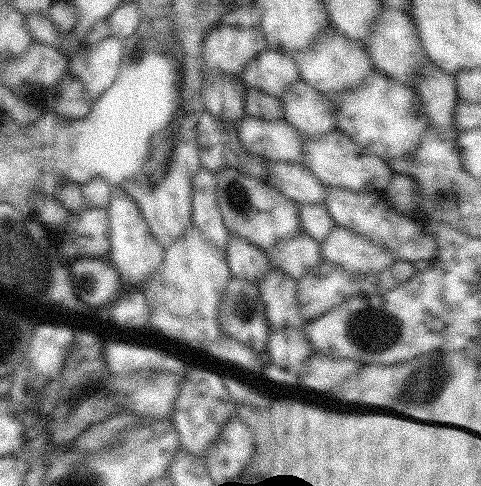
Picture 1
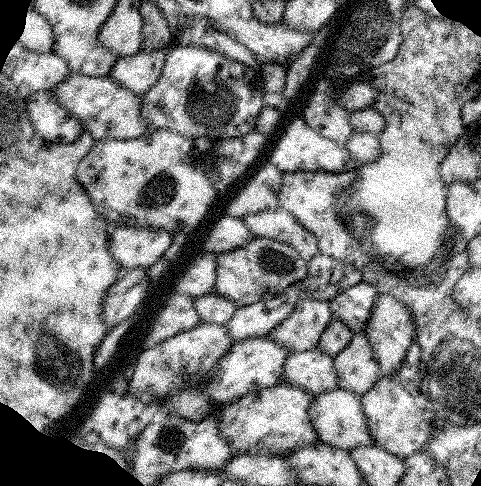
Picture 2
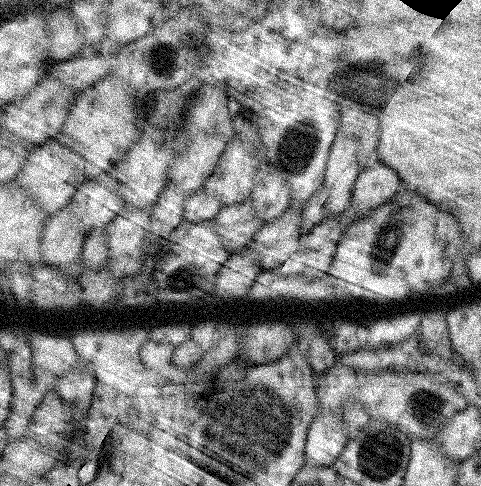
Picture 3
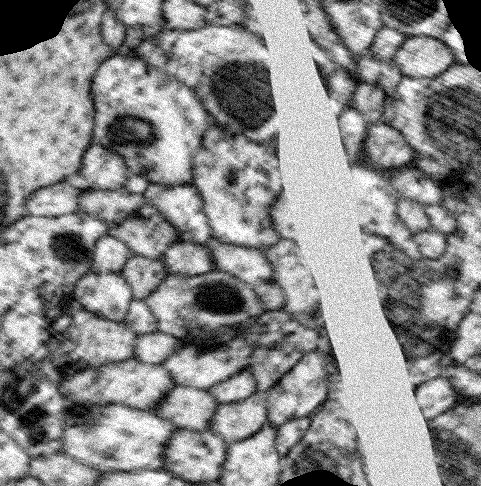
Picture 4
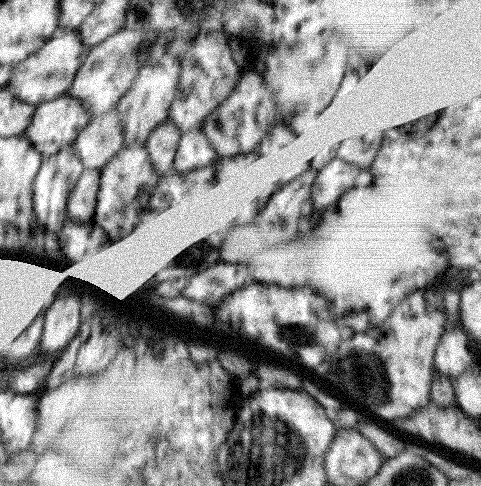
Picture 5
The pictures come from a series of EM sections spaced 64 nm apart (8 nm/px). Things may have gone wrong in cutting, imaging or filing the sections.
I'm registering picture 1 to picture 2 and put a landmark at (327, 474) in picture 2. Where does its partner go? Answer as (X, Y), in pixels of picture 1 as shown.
(408, 53)

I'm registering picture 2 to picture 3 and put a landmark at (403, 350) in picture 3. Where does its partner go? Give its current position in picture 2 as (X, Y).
(190, 40)

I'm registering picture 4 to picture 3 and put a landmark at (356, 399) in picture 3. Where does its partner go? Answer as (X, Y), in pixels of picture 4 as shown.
(379, 46)

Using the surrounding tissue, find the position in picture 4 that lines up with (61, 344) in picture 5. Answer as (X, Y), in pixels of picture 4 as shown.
(450, 383)

